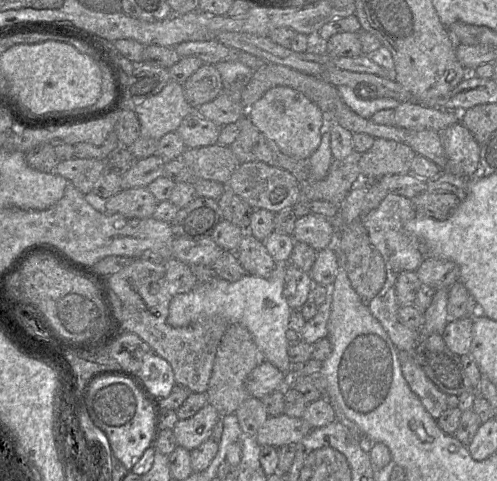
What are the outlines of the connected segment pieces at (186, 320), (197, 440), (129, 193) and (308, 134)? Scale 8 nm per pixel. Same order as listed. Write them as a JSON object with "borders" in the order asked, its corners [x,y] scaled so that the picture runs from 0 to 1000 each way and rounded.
{"borders":[[[[557,549],[539,578],[497,570],[475,586],[449,580],[402,586],[388,605],[348,617],[340,634],[336,672],[362,682],[425,659],[443,659],[463,672],[481,672],[505,692],[535,751],[575,778],[581,788],[594,780],[590,757],[579,740],[581,715],[575,703],[588,642],[571,615],[573,568],[575,549]]],[[[419,838],[384,869],[360,871],[348,890],[356,925],[386,938],[425,913],[427,892],[443,867],[439,854]]],[[[296,389],[256,391],[213,414],[213,443],[298,453],[306,451],[316,424],[316,414]]],[[[557,179],[541,185],[497,227],[495,241],[537,289],[557,301],[569,320],[594,331],[622,331],[640,308],[652,272],[650,233],[640,220],[606,191],[575,179]]]]}

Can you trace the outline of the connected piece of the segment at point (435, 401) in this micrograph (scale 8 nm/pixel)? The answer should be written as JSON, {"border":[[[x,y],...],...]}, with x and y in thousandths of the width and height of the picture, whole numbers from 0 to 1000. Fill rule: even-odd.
{"border":[[[801,732],[807,775],[827,813],[871,871],[881,871],[899,848],[899,823],[877,809],[829,742]]]}

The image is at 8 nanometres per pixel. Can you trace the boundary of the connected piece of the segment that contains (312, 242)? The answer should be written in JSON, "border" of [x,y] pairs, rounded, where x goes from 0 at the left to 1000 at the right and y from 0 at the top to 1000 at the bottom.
{"border":[[[630,443],[598,453],[588,495],[592,501],[616,505],[636,522],[666,514],[668,455]]]}

